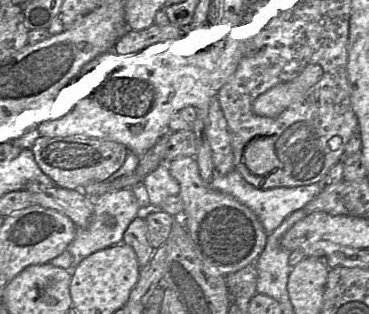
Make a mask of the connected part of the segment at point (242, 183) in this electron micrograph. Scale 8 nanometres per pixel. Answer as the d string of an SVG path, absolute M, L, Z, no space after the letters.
M236 169L224 175L215 172L210 184L215 190L231 195L250 208L268 234L272 233L291 213L306 206L322 191L319 183L296 187L261 189L246 181Z

